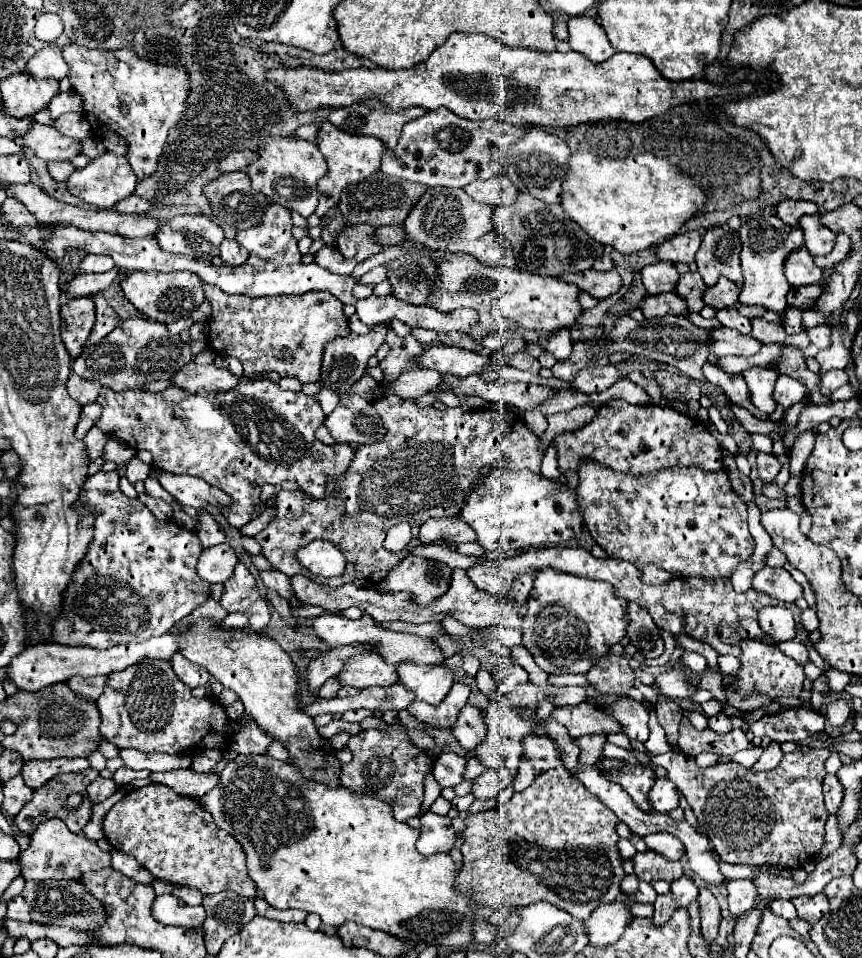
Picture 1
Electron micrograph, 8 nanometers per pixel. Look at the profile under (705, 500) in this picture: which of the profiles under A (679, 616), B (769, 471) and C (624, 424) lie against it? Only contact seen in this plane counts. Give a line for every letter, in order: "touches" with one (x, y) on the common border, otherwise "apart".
A: touches (703, 578)
B: apart
C: touches (648, 473)

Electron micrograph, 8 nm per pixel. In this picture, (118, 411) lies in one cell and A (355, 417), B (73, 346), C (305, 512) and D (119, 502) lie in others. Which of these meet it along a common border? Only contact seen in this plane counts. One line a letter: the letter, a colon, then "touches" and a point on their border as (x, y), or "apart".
A: touches (345, 443)
B: apart
C: touches (329, 477)
D: apart

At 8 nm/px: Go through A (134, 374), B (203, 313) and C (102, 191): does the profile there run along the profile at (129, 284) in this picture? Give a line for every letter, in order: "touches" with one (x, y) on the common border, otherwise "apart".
A: touches (155, 320)
B: touches (197, 308)
C: apart

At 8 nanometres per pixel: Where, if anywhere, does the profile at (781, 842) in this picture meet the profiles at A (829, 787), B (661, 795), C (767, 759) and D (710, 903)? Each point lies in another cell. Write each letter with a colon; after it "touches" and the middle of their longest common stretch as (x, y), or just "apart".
A: touches (823, 795)
B: touches (674, 783)
C: touches (769, 770)
D: apart

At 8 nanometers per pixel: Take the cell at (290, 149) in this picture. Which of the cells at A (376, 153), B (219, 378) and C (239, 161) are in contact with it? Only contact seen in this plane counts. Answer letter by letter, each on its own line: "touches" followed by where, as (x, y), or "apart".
A: touches (323, 176)
B: apart
C: touches (254, 161)

